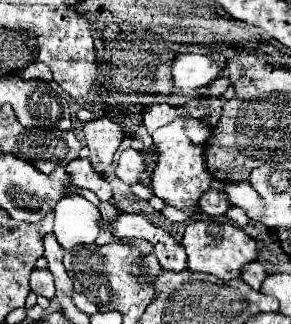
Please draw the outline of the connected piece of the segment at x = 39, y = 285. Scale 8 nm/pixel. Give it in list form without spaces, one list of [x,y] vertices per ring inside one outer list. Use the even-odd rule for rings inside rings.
[[[47,268],[43,270],[33,270],[31,272],[31,278],[29,278],[29,284],[31,284],[31,290],[39,296],[45,296],[45,298],[53,298],[55,296],[55,286],[53,286],[53,276]]]

